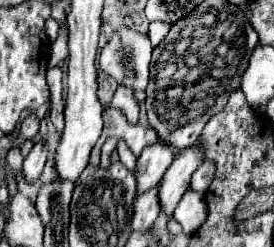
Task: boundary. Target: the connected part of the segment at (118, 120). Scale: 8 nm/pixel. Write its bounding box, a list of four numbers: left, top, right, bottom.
[113,108,157,156]

